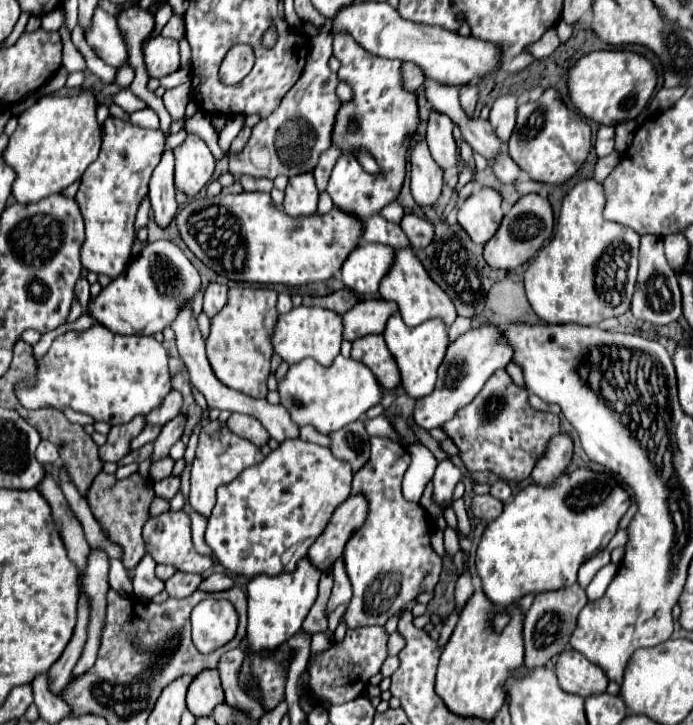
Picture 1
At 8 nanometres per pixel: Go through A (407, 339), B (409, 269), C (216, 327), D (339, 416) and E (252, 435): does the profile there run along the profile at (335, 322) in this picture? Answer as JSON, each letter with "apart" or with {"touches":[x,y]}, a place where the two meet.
{"A":"apart","B":"apart","C":{"touches":[273,334]},"D":{"touches":[316,361]},"E":"apart"}

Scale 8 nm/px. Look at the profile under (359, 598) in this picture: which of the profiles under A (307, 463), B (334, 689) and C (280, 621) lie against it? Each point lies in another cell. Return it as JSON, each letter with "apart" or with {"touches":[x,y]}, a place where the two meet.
{"A":{"touches":[351,483]},"B":{"touches":[366,625]},"C":"apart"}

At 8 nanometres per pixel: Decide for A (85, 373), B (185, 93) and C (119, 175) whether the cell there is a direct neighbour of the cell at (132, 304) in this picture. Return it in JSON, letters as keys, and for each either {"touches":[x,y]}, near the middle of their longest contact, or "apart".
{"A":{"touches":[123,334]},"B":"apart","C":{"touches":[123,271]}}

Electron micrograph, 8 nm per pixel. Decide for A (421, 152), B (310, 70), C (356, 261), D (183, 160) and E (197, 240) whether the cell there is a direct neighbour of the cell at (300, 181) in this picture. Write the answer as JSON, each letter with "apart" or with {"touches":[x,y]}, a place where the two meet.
{"A":"apart","B":{"touches":[301,172]},"C":"apart","D":"apart","E":{"touches":[296,215]}}

